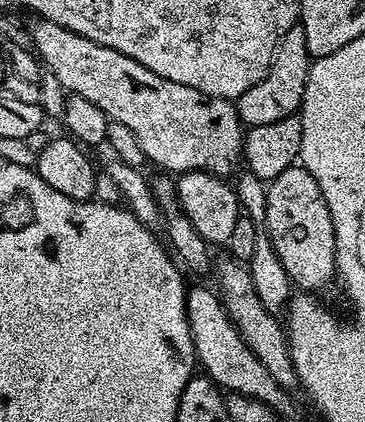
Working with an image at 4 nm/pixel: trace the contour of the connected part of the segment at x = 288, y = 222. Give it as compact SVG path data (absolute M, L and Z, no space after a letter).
M289 167L268 184L266 193L266 229L279 261L286 267L292 282L302 292L317 293L320 287L334 282L337 269L335 229L323 193L305 168Z

